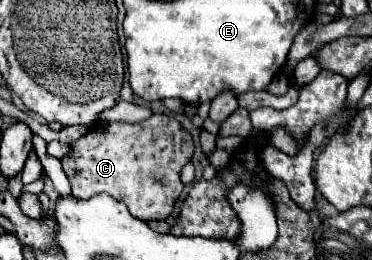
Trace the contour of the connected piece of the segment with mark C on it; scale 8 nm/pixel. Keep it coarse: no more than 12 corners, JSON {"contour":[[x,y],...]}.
{"contour":[[176,118],[98,124],[62,158],[74,198],[166,220],[194,154]]}

